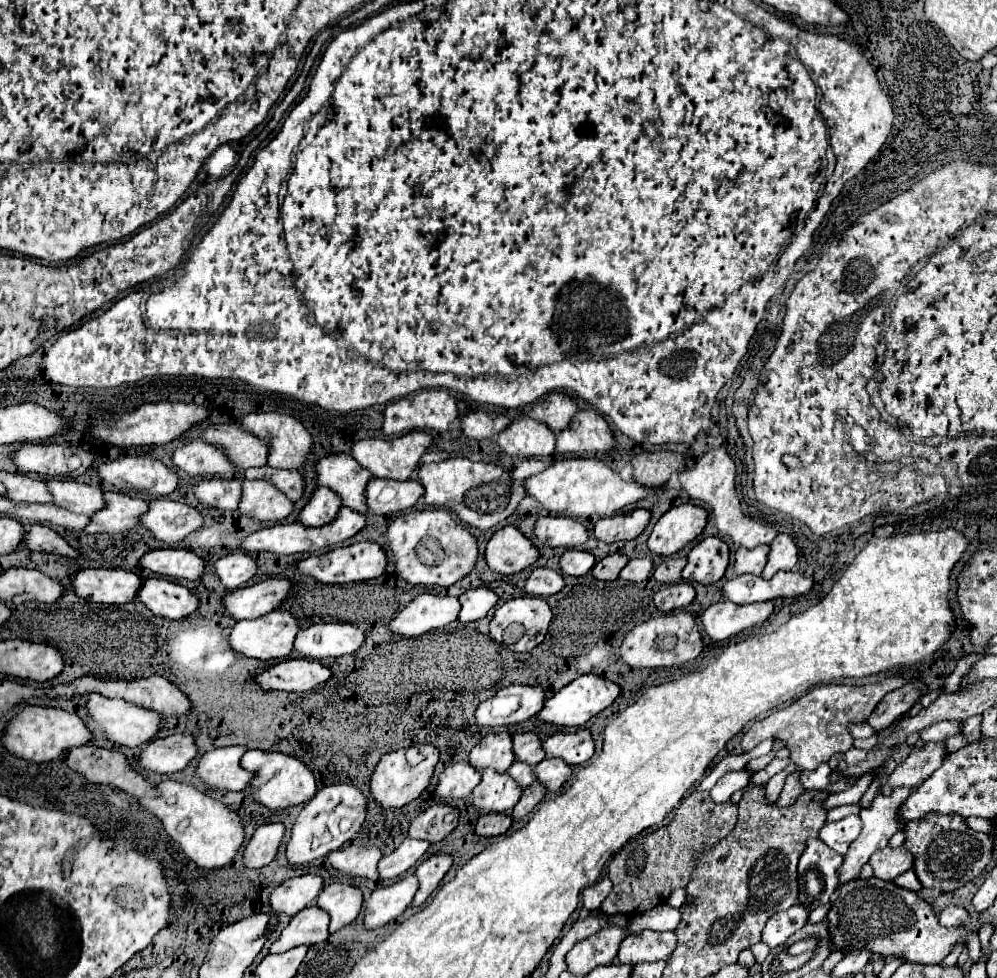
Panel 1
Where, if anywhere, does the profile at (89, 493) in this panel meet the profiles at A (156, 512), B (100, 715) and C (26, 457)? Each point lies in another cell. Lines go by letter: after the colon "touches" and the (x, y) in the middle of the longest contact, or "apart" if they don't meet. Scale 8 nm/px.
A: apart
B: apart
C: touches (61, 477)

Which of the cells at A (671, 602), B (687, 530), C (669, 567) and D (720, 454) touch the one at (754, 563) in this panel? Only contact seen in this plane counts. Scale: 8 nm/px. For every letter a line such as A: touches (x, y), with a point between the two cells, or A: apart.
A: apart
B: apart
C: apart
D: touches (756, 546)

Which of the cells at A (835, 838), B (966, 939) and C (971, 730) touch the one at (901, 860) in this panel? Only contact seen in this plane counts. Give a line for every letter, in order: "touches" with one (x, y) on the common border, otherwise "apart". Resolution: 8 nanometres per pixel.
A: apart
B: touches (882, 879)
C: apart

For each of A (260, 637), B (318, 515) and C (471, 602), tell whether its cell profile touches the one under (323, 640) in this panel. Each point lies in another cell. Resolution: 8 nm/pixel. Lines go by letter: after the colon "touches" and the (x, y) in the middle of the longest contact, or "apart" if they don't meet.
A: touches (295, 638)
B: apart
C: apart

